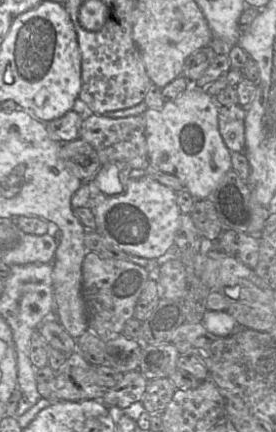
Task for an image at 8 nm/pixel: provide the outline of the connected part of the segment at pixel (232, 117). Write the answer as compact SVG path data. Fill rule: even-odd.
M241 105L219 109L219 132L231 152L240 152L245 149L245 118L246 110Z

